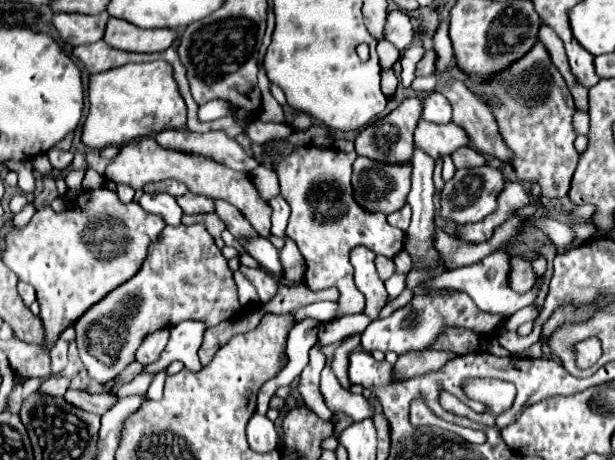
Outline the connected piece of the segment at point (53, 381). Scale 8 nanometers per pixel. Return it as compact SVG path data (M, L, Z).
M50 375L48 379L44 379L40 391L42 393L48 393L48 395L56 395L56 397L62 397L66 393L70 385L70 379L64 377L64 375Z

